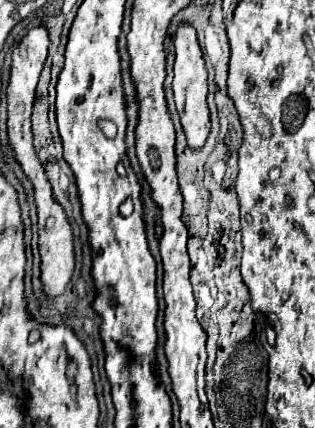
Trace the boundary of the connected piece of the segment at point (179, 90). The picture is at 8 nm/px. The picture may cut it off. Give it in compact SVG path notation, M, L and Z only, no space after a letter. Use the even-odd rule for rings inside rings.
M179 23L175 37L175 65L173 65L173 93L175 93L175 105L177 113L181 117L183 131L187 135L187 141L193 149L203 147L207 135L209 135L209 109L207 109L207 71L203 65L203 53L195 37L195 29L189 23Z

